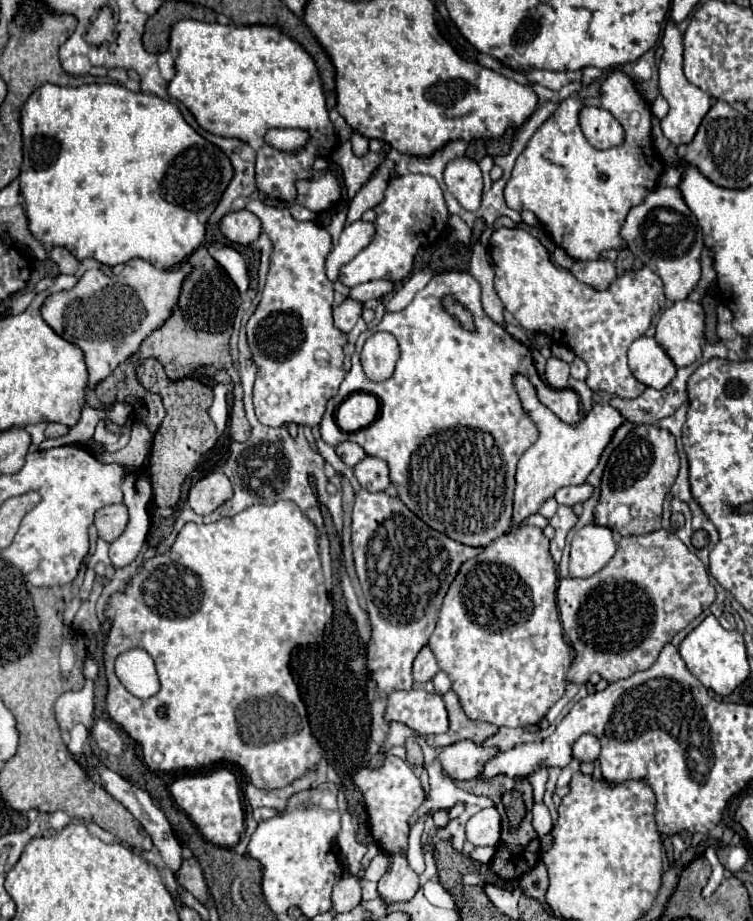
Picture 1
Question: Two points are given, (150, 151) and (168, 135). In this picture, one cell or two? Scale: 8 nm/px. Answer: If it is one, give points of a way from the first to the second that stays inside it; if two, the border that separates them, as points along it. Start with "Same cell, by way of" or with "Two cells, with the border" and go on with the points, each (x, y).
Same cell, by way of (165, 141)

